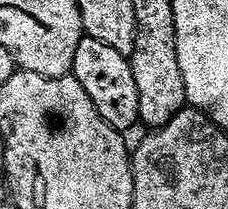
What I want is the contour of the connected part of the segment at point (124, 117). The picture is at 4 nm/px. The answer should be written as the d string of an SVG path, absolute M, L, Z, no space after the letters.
M83 36L79 40L79 48L75 48L72 76L83 84L83 92L91 96L91 104L117 130L129 132L129 129L139 122L139 92L135 89L135 76L131 76L131 64L128 57L115 48L103 44L103 40Z

